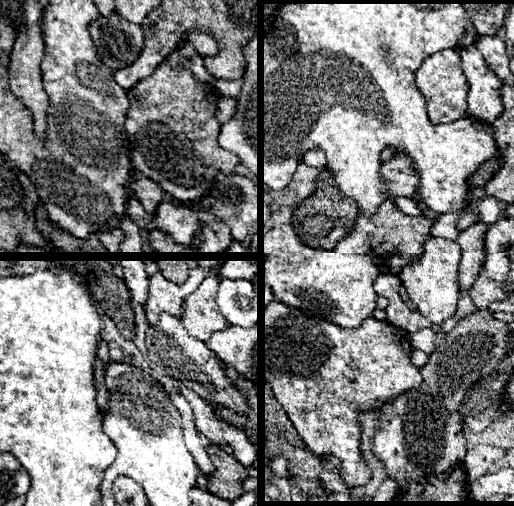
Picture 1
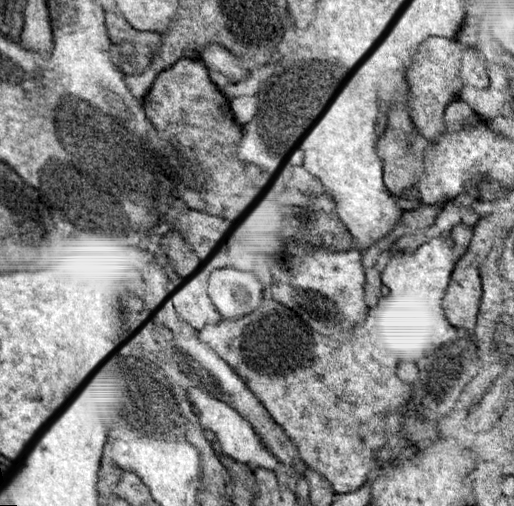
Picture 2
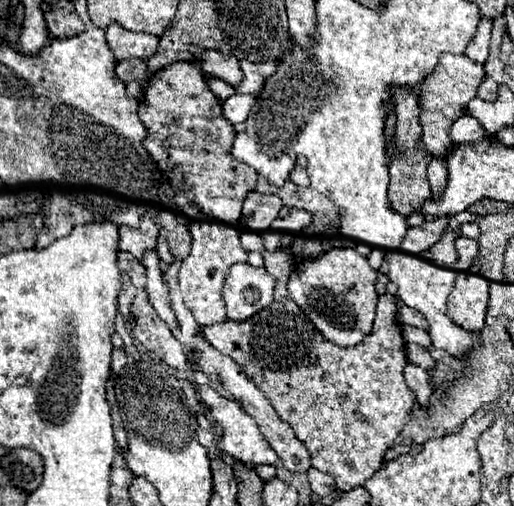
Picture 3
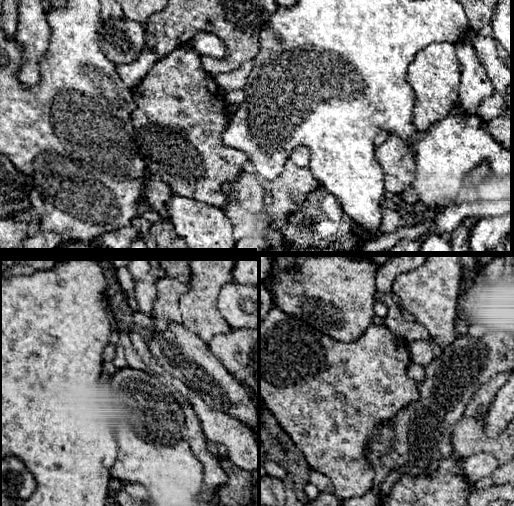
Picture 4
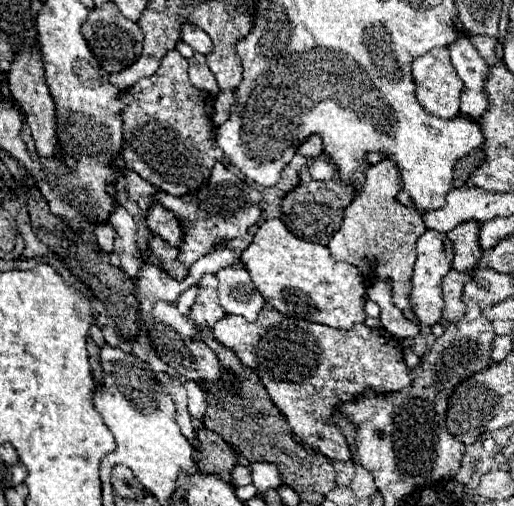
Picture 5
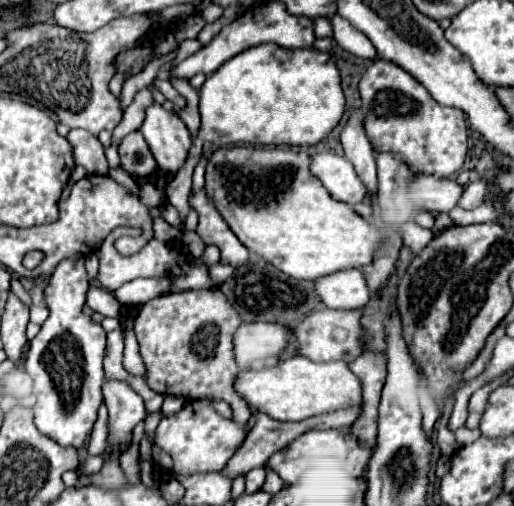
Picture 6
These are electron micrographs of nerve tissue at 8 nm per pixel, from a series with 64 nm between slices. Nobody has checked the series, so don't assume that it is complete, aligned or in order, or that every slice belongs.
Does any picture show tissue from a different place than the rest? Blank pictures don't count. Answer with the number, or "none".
6

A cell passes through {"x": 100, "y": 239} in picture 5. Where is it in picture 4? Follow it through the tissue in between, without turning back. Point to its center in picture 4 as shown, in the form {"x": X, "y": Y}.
{"x": 119, "y": 241}

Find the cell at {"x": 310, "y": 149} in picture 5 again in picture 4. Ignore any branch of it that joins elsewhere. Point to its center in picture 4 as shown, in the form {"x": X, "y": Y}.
{"x": 301, "y": 157}

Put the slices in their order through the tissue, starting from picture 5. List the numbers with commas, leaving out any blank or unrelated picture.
5, 1, 4, 2, 3

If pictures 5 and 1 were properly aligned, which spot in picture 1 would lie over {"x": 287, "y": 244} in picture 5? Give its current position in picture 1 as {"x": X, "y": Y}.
{"x": 293, "y": 248}

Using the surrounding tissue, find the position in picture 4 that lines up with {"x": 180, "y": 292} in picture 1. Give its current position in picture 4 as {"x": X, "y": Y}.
{"x": 181, "y": 292}

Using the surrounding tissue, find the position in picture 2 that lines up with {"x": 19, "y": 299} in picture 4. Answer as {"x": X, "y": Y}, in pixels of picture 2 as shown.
{"x": 23, "y": 295}

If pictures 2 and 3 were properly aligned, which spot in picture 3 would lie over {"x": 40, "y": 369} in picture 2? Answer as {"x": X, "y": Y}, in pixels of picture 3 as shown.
{"x": 33, "y": 356}

